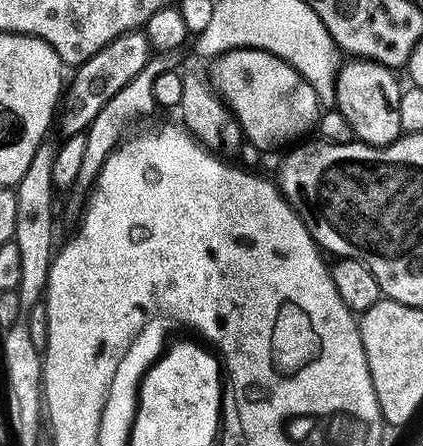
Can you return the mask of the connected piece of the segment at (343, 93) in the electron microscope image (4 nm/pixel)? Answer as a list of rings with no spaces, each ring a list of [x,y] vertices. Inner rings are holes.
[[[352,58],[341,63],[340,71],[336,73],[334,108],[344,115],[346,122],[350,122],[353,137],[359,143],[385,148],[387,144],[400,139],[402,133],[398,122],[398,102],[402,84],[396,81],[396,76],[393,69],[375,64],[373,60]]]

